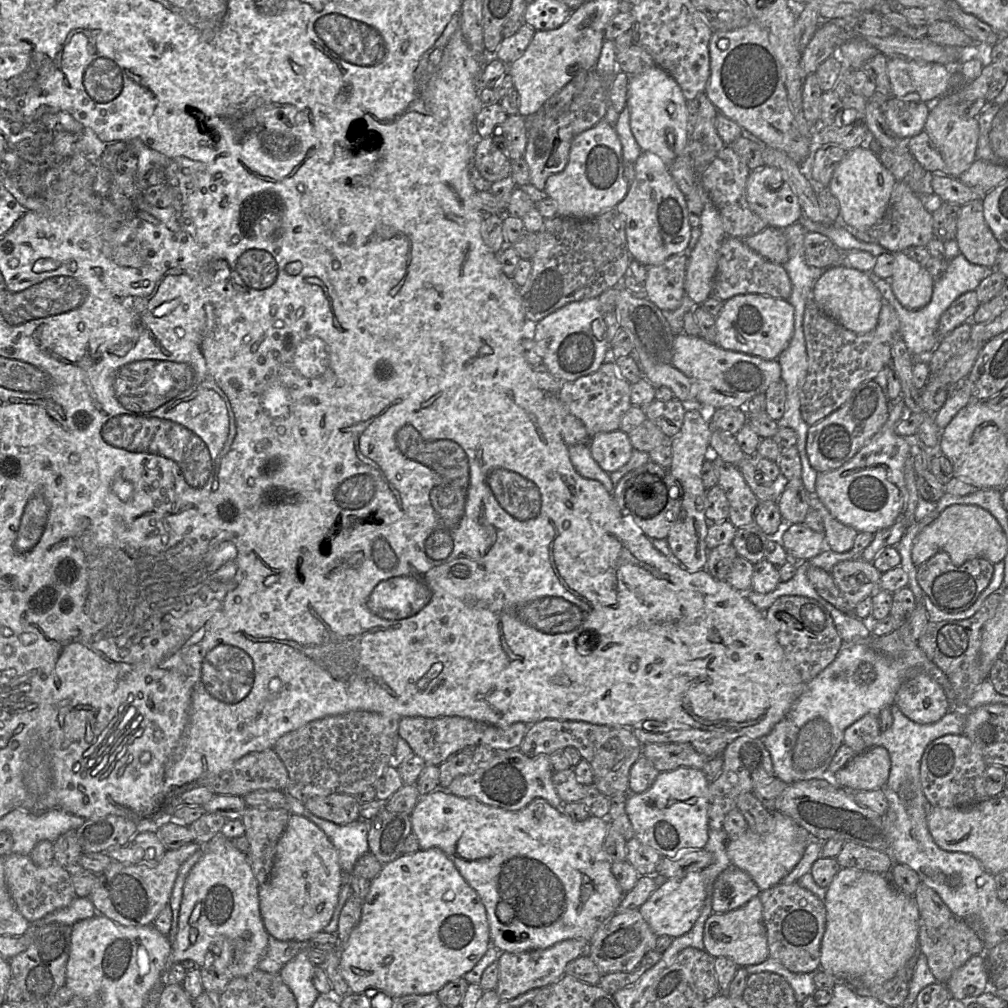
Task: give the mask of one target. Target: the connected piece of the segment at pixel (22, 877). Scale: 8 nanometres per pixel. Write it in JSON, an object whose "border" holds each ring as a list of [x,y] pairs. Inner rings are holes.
{"border":[[[12,854],[5,856],[4,874],[10,897],[18,911],[34,923],[44,916],[70,905],[76,897],[70,869],[52,862],[47,866],[37,866],[29,855]]]}

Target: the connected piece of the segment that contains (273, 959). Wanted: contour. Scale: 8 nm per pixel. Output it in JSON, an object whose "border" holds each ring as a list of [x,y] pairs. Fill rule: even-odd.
{"border":[[[268,937],[268,946],[257,969],[267,973],[279,973],[283,966],[298,953],[310,949],[309,941],[279,941]]]}

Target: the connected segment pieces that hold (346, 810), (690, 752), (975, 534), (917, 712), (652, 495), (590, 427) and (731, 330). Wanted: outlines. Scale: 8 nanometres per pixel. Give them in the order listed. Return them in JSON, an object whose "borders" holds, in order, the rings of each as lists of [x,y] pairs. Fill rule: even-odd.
{"borders":[[[[353,795],[315,796],[308,799],[304,806],[313,815],[338,825],[347,825],[360,819],[360,803]]],[[[649,743],[642,745],[642,754],[649,759],[659,772],[680,767],[702,769],[709,760],[689,743]]],[[[955,504],[944,509],[932,523],[919,532],[912,546],[912,561],[919,567],[940,551],[946,552],[957,566],[974,558],[985,558],[996,564],[1004,560],[1007,554],[1007,538],[999,522],[989,511],[976,505]]],[[[924,673],[901,684],[894,704],[910,720],[918,724],[935,723],[950,710],[943,688]]],[[[642,474],[626,490],[625,501],[632,513],[644,519],[656,517],[668,502],[662,479],[655,474]]],[[[612,359],[605,362],[595,373],[573,382],[563,382],[557,395],[569,412],[584,424],[590,437],[620,430],[622,417],[632,406],[631,384],[621,375]]],[[[761,294],[737,295],[724,302],[720,315],[716,318],[716,345],[725,350],[758,356],[765,360],[775,360],[784,351],[794,334],[795,309],[786,299]]]]}

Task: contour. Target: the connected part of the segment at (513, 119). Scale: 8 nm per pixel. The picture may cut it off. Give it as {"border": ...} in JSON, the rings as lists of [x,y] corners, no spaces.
{"border":[[[509,115],[501,127],[495,128],[495,136],[504,139],[505,154],[510,160],[518,160],[524,157],[527,144],[526,118],[523,116]]]}

